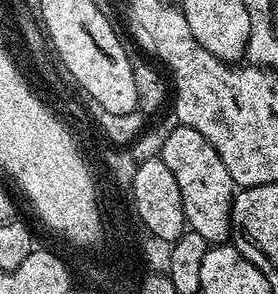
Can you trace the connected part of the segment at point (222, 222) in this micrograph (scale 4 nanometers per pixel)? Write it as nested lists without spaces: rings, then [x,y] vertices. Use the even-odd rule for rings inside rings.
[[[176,126],[165,136],[161,144],[159,159],[175,174],[175,182],[179,182],[179,194],[183,198],[186,225],[192,231],[203,234],[210,242],[225,242],[231,236],[231,217],[233,215],[233,198],[235,185],[227,166],[223,166],[223,158],[199,134],[199,130],[191,130],[184,126]]]

